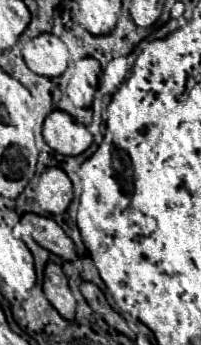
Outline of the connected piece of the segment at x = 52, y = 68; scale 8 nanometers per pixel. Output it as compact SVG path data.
M42 33L24 45L26 67L42 77L58 77L68 63L66 45L52 33Z

